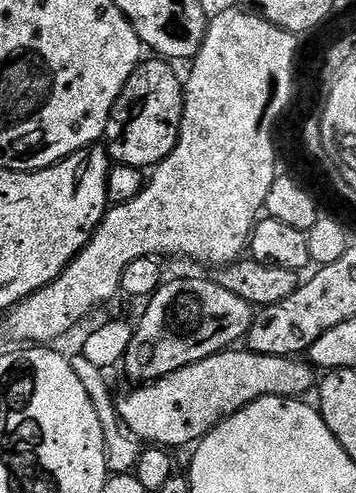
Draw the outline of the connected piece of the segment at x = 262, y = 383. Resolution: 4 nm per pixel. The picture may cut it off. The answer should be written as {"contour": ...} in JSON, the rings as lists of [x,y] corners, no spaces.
{"contour":[[[233,347],[223,353],[215,353],[198,363],[190,363],[170,375],[157,381],[137,384],[132,390],[116,401],[116,409],[120,418],[134,431],[141,442],[151,443],[156,447],[173,447],[172,445],[195,446],[209,433],[217,423],[225,417],[242,411],[250,403],[263,397],[295,397],[303,398],[304,393],[313,392],[318,377],[313,366],[307,360],[278,355],[262,355],[254,353],[247,347]]]}

